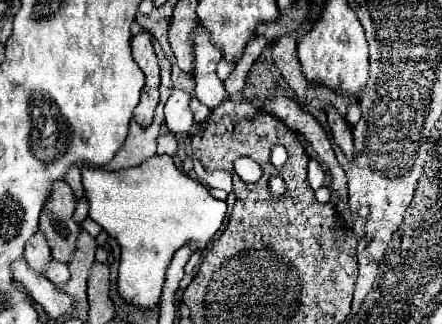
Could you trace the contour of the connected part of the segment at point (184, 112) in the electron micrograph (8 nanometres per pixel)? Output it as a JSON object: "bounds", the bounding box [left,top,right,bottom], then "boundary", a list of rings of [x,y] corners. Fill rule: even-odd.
{"bounds":[164,89,192,133],"boundary":[[[172,89],[172,95],[166,101],[164,115],[166,127],[170,133],[186,133],[192,127],[192,111],[190,111],[192,95],[182,89]]]}

